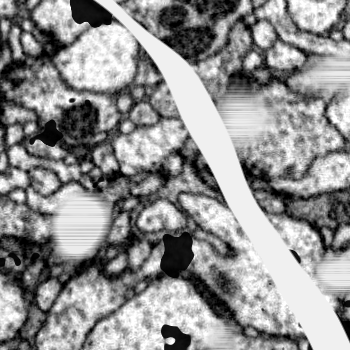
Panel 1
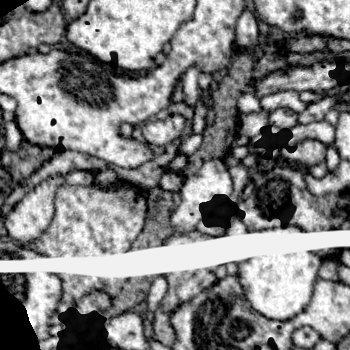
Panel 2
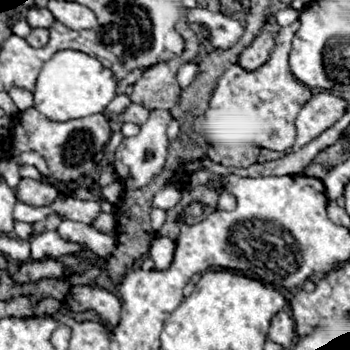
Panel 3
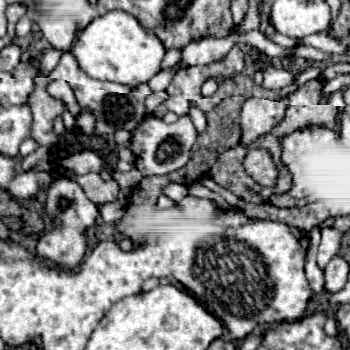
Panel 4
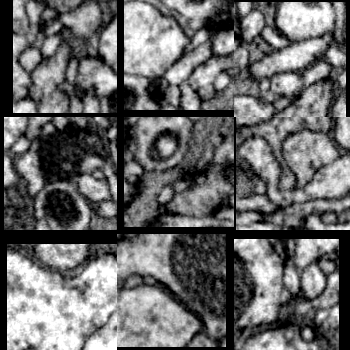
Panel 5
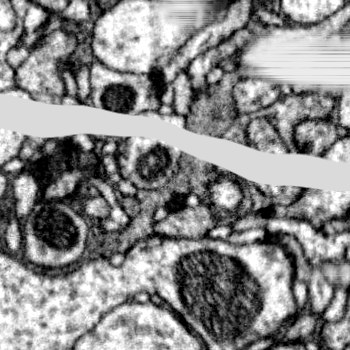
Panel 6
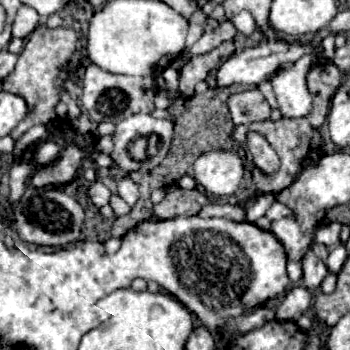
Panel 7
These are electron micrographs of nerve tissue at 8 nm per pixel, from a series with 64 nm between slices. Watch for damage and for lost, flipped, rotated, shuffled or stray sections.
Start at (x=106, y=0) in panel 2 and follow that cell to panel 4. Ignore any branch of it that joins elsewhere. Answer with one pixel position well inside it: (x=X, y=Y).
(x=147, y=345)

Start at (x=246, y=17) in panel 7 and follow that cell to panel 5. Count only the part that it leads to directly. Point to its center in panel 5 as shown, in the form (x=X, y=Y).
(x=274, y=37)

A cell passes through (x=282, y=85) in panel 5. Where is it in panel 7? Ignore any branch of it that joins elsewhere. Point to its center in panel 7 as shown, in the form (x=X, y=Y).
(x=290, y=85)

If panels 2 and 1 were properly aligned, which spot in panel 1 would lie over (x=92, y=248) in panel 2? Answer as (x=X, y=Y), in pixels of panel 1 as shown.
(x=291, y=120)

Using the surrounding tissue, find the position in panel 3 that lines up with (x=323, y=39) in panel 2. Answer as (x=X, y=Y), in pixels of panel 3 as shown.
(x=35, y=317)

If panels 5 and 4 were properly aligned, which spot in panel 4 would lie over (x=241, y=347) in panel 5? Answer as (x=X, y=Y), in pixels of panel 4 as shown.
(x=262, y=342)

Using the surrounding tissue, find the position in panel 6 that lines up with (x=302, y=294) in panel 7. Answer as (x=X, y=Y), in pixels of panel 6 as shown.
(x=306, y=320)

